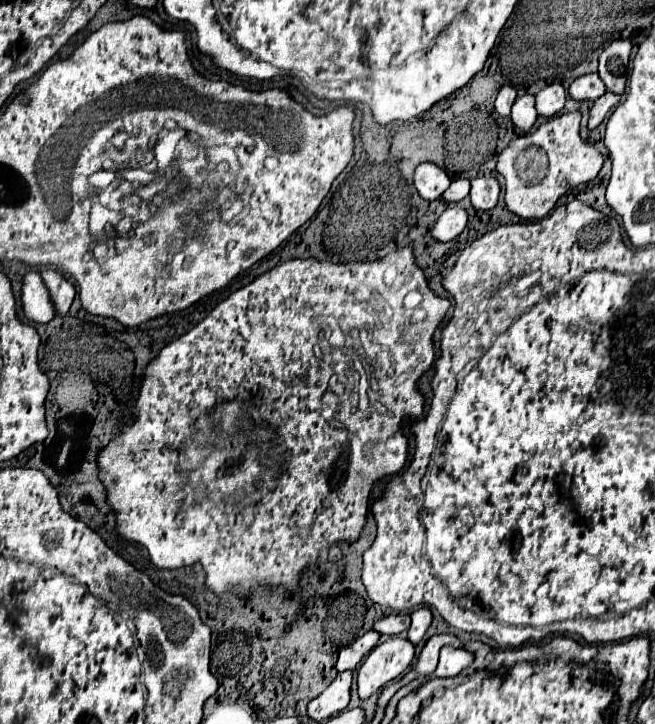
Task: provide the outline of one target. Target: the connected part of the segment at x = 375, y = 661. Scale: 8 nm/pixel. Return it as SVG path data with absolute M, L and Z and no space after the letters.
M392 637L376 645L358 669L358 695L366 701L386 683L394 681L412 667L414 645L408 639Z

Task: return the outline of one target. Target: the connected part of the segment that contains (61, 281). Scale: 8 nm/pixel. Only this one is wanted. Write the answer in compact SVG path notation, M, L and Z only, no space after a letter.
M42 271L42 279L50 291L52 303L54 303L54 311L56 315L64 317L72 305L72 299L76 295L74 285L70 281L66 281L60 273L56 271Z

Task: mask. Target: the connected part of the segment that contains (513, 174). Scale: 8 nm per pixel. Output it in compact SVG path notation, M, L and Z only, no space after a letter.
M580 111L562 113L510 143L498 157L498 173L506 179L506 207L524 219L542 219L568 189L592 181L604 157L580 139Z

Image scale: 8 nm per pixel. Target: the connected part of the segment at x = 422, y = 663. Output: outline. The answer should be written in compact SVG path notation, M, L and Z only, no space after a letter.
M434 635L434 637L430 637L428 643L424 645L416 665L412 667L414 679L434 673L434 669L438 665L438 653L444 645L460 645L460 639L456 635Z

